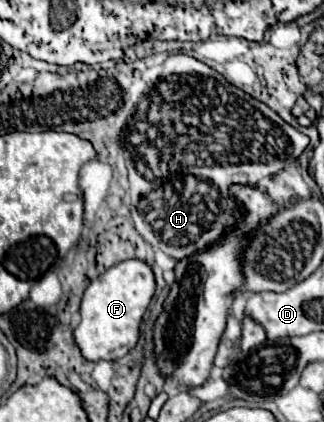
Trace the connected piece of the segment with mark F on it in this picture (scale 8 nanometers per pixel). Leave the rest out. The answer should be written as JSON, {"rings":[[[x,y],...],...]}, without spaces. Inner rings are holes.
{"rings":[[[127,259],[107,269],[87,287],[81,301],[81,323],[73,331],[81,355],[87,361],[119,359],[129,353],[139,341],[141,319],[155,293],[155,275],[145,261]]]}

